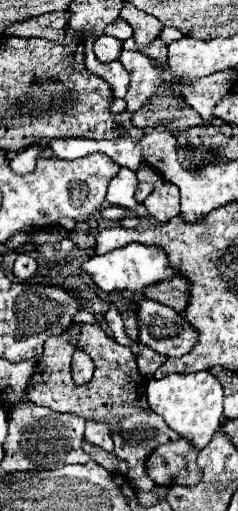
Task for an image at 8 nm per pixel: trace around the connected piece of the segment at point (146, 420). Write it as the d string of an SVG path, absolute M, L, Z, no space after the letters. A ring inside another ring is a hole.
M84 324L82 334L76 342L68 338L68 332L62 332L60 336L52 336L46 340L44 354L38 360L36 372L28 382L26 396L30 402L52 408L56 412L70 412L86 420L94 418L94 420L110 422L110 426L114 426L112 438L114 438L116 454L118 458L126 460L130 466L128 472L130 484L140 492L150 492L150 488L154 488L154 480L150 480L146 472L146 458L154 452L154 448L168 442L176 442L180 434L170 430L168 424L162 420L162 416L154 414L148 408L144 398L144 382L146 378L140 376L130 346L122 346L114 338L106 336L100 326ZM74 348L84 348L96 364L94 378L86 386L76 386L70 376L68 360Z

